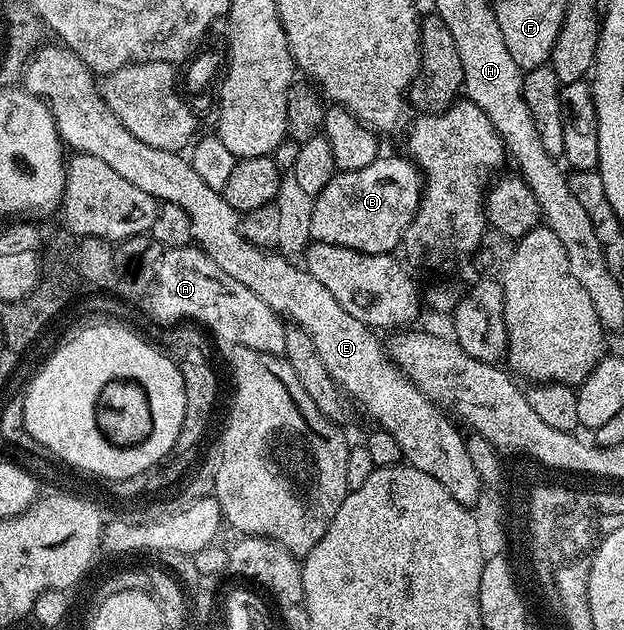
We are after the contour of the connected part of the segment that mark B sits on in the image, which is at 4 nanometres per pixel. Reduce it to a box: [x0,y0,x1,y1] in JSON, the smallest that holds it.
[308,155,422,255]

